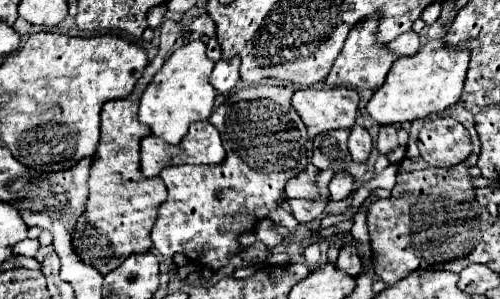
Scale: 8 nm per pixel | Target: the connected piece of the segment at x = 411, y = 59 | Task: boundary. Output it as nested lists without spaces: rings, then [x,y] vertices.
[[[430,40],[418,54],[402,56],[392,64],[386,82],[368,102],[368,114],[380,124],[402,124],[406,120],[412,122],[446,110],[448,106],[456,104],[462,94],[468,60],[468,50],[450,48],[446,40]]]

